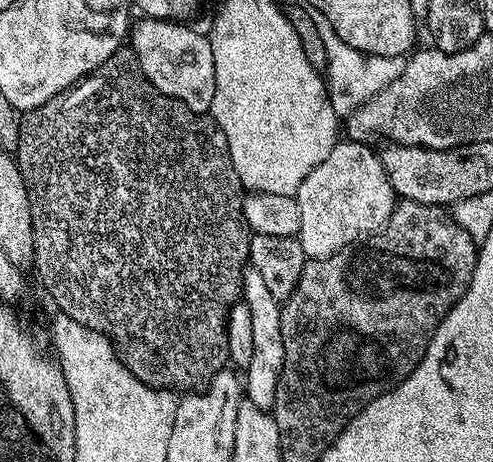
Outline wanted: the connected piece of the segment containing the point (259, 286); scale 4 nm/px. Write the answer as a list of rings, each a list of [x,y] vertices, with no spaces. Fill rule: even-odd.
[[[251,268],[244,271],[244,289],[242,301],[250,308],[250,316],[254,327],[254,356],[250,360],[247,370],[242,374],[242,390],[247,401],[253,402],[258,408],[271,411],[276,406],[276,389],[282,378],[282,364],[284,363],[284,345],[280,331],[280,308],[274,296],[270,296],[262,276]]]

